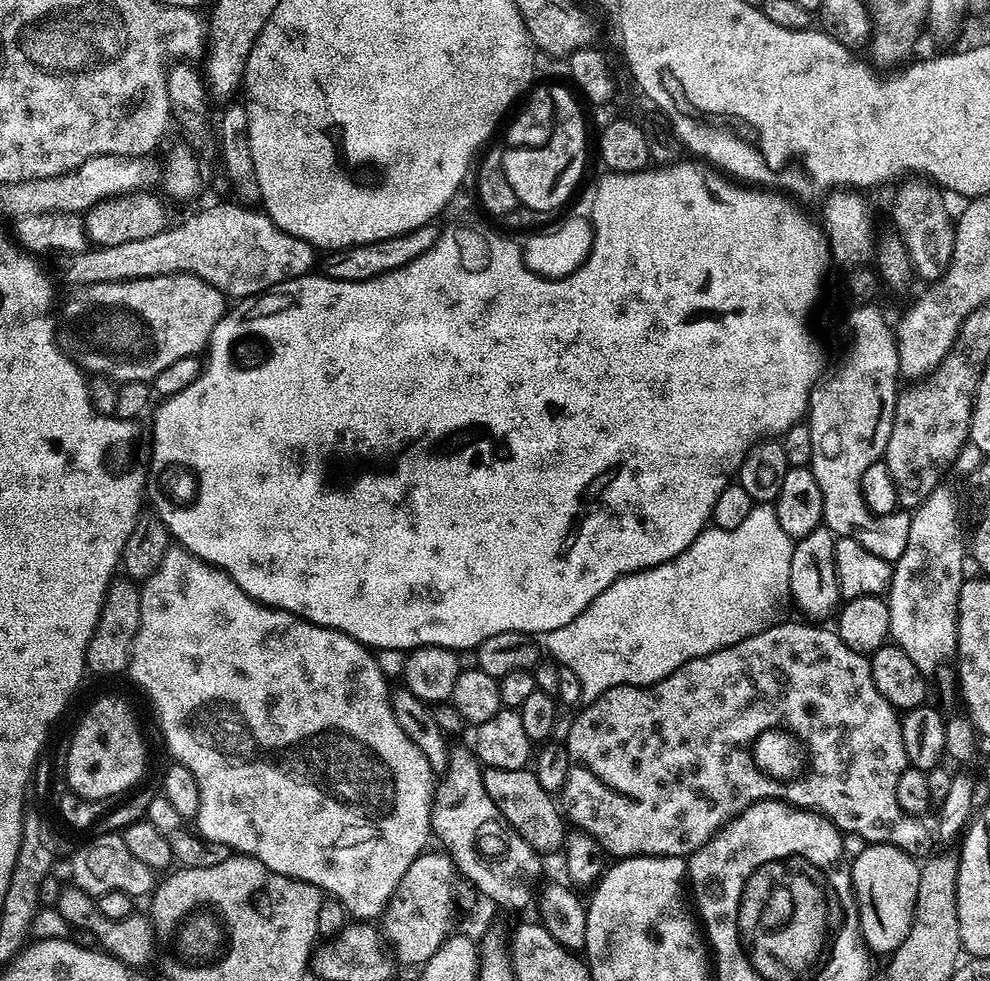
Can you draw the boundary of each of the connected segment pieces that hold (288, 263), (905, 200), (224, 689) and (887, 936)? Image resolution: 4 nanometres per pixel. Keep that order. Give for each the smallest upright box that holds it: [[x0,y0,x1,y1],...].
[[56,203,318,298],[892,178,954,282],[126,546,434,922],[851,844,921,954]]

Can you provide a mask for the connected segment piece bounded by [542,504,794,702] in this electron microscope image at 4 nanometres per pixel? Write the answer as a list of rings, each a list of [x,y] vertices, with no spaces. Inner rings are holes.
[[[756,504],[745,520],[734,530],[715,526],[704,531],[690,542],[682,554],[670,558],[642,572],[627,572],[618,578],[586,610],[566,626],[543,633],[542,648],[559,667],[574,670],[582,682],[582,701],[587,702],[606,694],[614,686],[639,684],[647,686],[674,674],[686,662],[709,656],[711,652],[734,646],[762,630],[772,627],[776,612],[784,608],[790,593],[791,536],[778,526],[778,514],[772,504]]]

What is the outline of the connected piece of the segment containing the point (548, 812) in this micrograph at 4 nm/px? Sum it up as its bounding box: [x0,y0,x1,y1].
[484,768,566,853]

